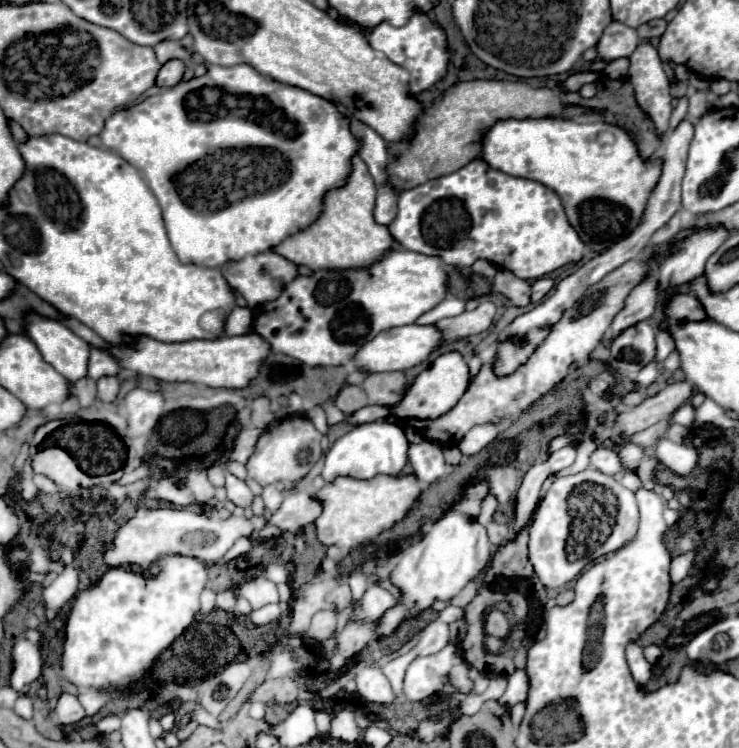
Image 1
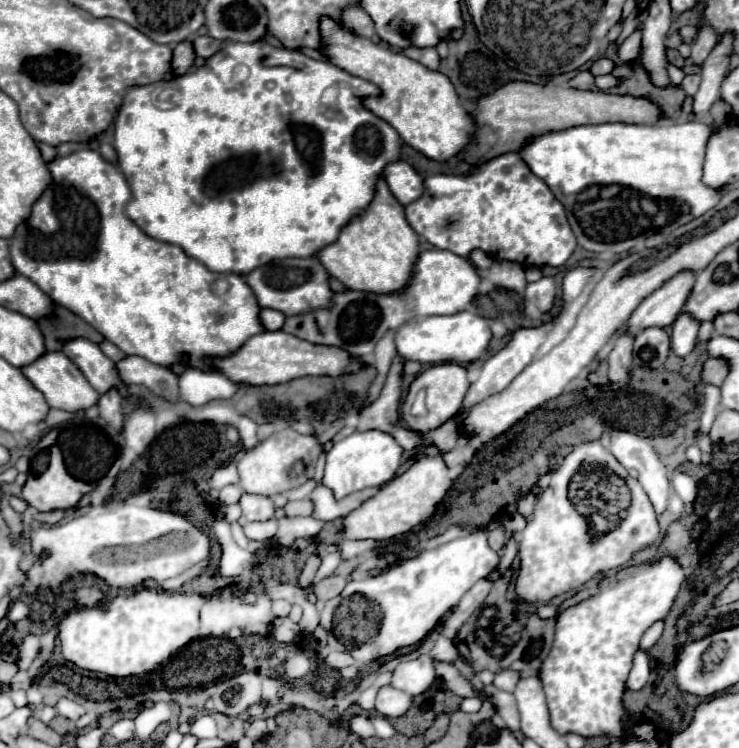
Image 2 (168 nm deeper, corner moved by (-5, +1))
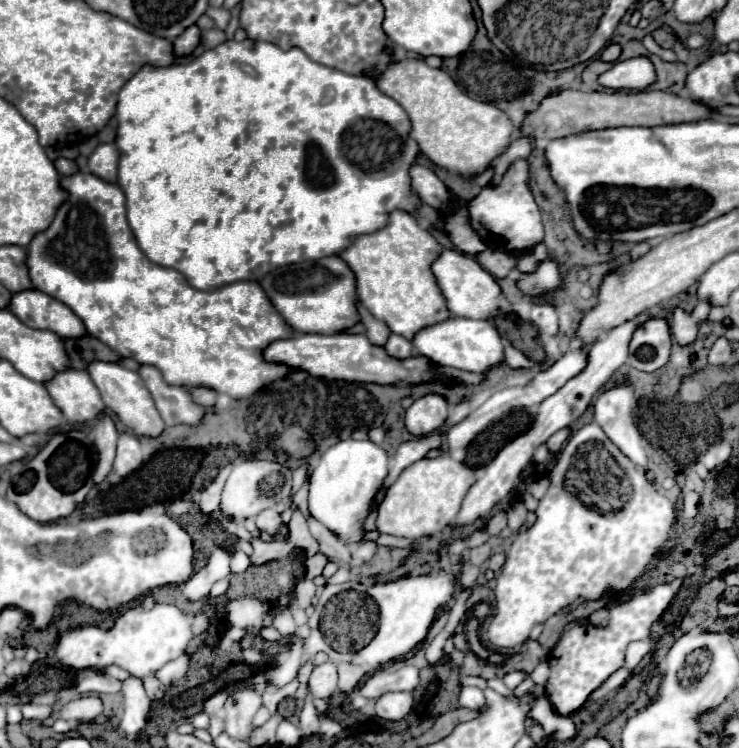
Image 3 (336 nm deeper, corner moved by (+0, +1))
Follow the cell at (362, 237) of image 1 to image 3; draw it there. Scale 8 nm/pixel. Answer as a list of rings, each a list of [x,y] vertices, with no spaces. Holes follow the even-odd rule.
[[[394,210],[390,212],[384,228],[372,234],[354,236],[350,246],[340,252],[340,258],[356,276],[356,294],[362,306],[368,308],[374,318],[386,322],[394,334],[412,340],[420,328],[442,322],[450,316],[440,288],[430,272],[430,264],[440,252],[442,246],[418,224],[412,214]]]

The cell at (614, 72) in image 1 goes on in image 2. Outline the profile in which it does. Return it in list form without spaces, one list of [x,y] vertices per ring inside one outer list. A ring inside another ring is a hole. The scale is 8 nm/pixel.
[[[635,30],[619,48],[619,58],[621,62],[631,62],[637,58],[639,54],[639,48],[641,48],[641,30]]]

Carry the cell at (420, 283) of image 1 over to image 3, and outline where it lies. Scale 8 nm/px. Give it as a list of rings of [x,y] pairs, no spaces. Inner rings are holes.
[[[444,250],[432,264],[434,278],[442,290],[442,296],[446,300],[446,308],[450,316],[466,316],[466,318],[482,318],[490,320],[500,312],[498,306],[498,294],[500,286],[498,282],[478,264],[474,256],[462,254],[458,250]]]

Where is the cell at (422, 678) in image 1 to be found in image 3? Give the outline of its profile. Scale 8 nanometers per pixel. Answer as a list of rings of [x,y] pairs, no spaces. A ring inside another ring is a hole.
[[[400,666],[396,670],[378,670],[374,676],[368,678],[368,682],[360,690],[370,690],[370,700],[380,698],[386,692],[404,690],[414,692],[420,684],[420,670],[416,666]]]

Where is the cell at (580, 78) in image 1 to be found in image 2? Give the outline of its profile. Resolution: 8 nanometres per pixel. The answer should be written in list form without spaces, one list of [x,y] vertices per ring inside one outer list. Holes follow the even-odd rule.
[[[599,58],[599,60],[595,60],[593,62],[593,66],[591,66],[591,72],[593,72],[593,76],[601,76],[601,74],[609,74],[611,70],[613,70],[613,60],[611,58]]]

